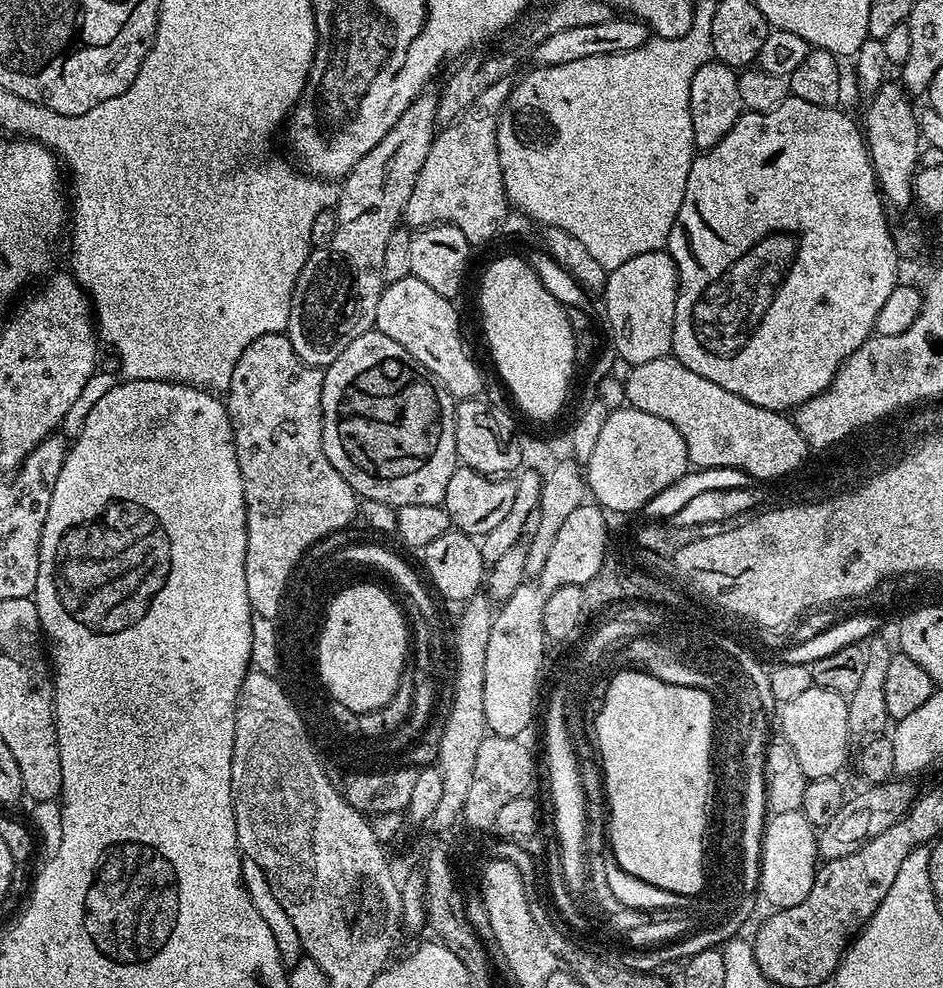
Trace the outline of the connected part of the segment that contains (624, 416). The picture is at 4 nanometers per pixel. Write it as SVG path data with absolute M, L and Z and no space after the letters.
M631 406L623 407L609 411L606 426L594 442L594 454L586 465L587 491L609 513L639 513L648 500L678 482L689 471L690 463L686 442L670 422Z

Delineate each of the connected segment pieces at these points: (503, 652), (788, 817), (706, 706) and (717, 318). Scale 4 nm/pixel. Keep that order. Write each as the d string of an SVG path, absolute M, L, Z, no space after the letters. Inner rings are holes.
M525 582L514 590L514 594L505 601L499 610L493 615L492 629L490 630L490 642L486 642L486 666L484 667L484 709L486 710L486 722L488 723L487 731L496 738L520 738L523 732L527 730L528 724L533 723L533 716L530 714L532 709L532 695L535 692L536 670L539 667L539 660L542 655L542 641L540 638L540 629L543 628L542 616L544 614L543 603L537 602L532 604L532 588L531 583Z
M801 811L767 817L760 848L758 892L773 904L773 909L797 906L810 893L818 869L817 835L817 829Z
M644 670L638 671L635 675L620 676L606 694L608 703L605 704L599 728L604 758L607 760L608 784L612 791L613 815L607 822L610 851L616 855L616 861L620 863L622 870L642 878L642 882L662 886L662 890L670 890L679 896L696 896L702 892L705 884L705 878L700 874L700 830L703 827L704 792L708 779L708 746L714 740L714 711L711 698L702 689L687 688L685 685L670 685Z
M789 94L769 112L741 112L738 122L730 126L730 134L726 134L718 146L705 148L692 157L690 178L686 178L686 194L682 194L678 218L674 218L674 226L668 235L666 250L674 258L680 279L671 355L702 378L708 378L731 394L766 410L787 413L825 392L848 356L873 335L878 312L898 285L898 257L892 241L892 228L888 224L889 213L880 187L876 185L868 143L864 141L861 125L857 121L855 124L840 110L836 106L814 106L814 102L802 102L802 98Z

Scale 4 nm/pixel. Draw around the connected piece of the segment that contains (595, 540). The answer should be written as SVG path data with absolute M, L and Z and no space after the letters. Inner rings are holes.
M585 502L563 522L558 531L555 545L547 556L546 566L538 579L538 585L545 597L554 594L564 584L584 585L598 574L598 570L606 562L604 551L608 548L608 524L604 521L605 513L595 503Z

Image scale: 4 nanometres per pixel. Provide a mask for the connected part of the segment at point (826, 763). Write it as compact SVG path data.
M818 687L808 688L803 694L798 694L798 698L790 698L790 702L782 705L778 712L778 722L780 718L780 728L782 738L790 742L794 750L794 755L798 758L798 763L802 765L802 774L806 774L809 780L826 778L827 776L839 777L840 771L844 768L844 763L849 763L848 740L848 701L845 697L834 694L834 690L822 690Z

